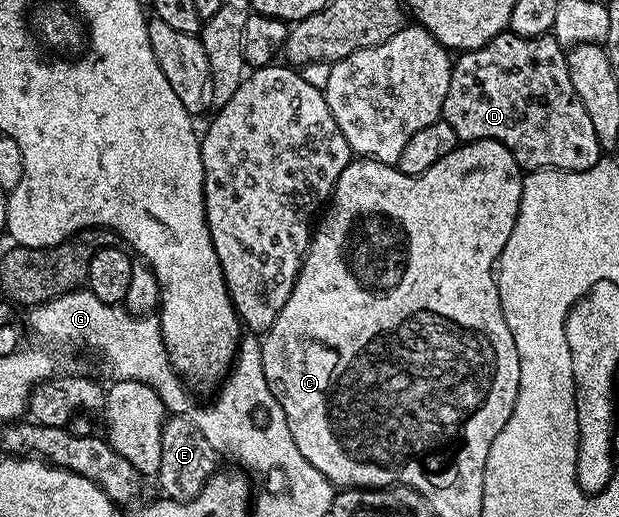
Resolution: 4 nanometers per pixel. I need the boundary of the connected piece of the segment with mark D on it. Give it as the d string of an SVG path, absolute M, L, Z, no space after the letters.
M505 31L490 39L488 45L461 52L452 67L442 119L454 127L461 142L501 141L524 171L586 171L602 160L602 150L598 135L594 135L590 115L586 115L586 107L582 107L582 99L578 99L578 91L574 91L574 83L570 83L565 46L557 43L551 35L519 37L514 32Z

